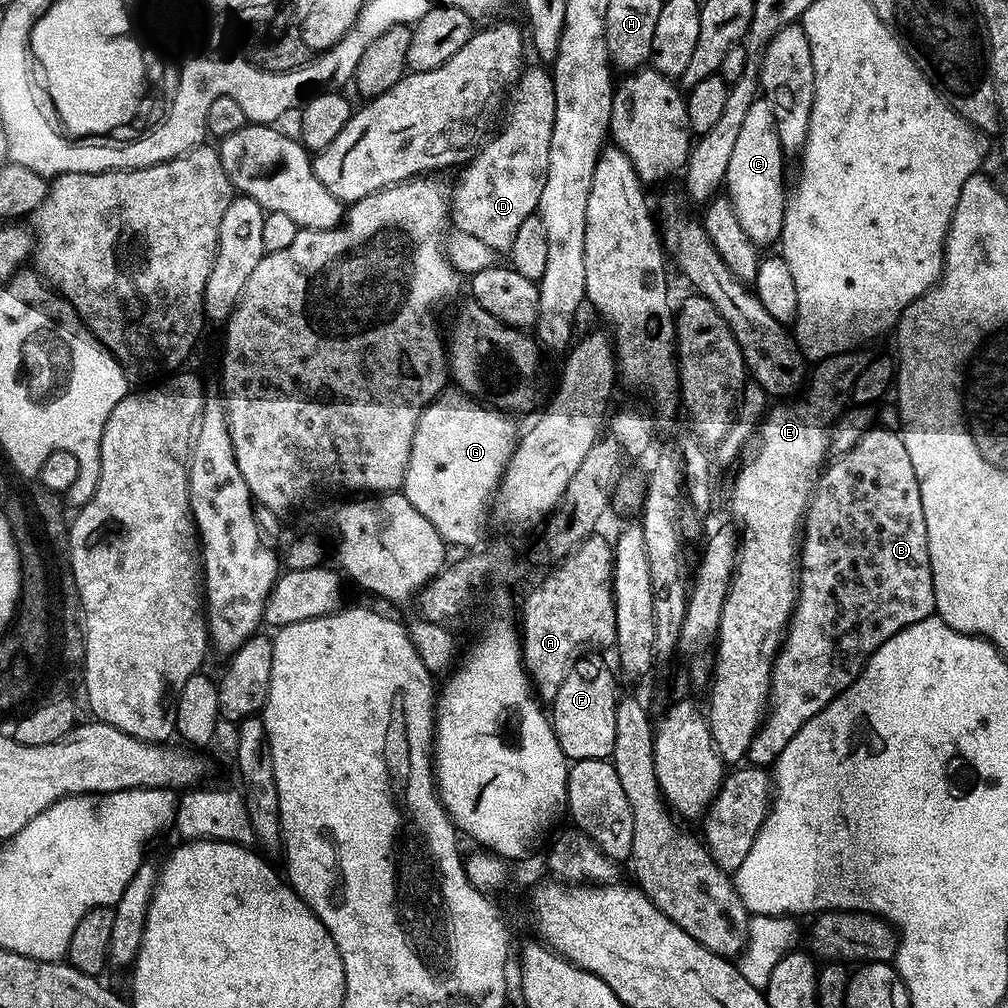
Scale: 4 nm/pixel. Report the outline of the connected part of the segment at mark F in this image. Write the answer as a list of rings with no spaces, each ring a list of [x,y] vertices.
[[[584,654],[569,668],[558,686],[558,694],[550,701],[550,719],[552,729],[562,746],[562,754],[569,762],[577,760],[606,760],[614,750],[614,710],[618,699],[616,692],[617,677],[608,669],[600,654]]]

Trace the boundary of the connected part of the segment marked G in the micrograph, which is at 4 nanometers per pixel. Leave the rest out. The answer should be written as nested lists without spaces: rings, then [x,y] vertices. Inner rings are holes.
[[[455,395],[433,400],[418,418],[402,491],[410,506],[438,530],[445,545],[476,546],[504,467],[516,448],[518,431],[515,419],[499,408]]]

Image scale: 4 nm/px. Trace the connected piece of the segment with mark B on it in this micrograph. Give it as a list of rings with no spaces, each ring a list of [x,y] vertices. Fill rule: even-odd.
[[[873,426],[853,448],[839,453],[835,459],[821,471],[804,512],[802,539],[798,544],[796,603],[782,643],[772,659],[768,706],[760,729],[748,746],[749,765],[775,765],[790,738],[858,679],[868,664],[868,657],[882,642],[894,638],[906,626],[922,622],[936,610],[926,514],[922,514],[918,474],[914,474],[910,454],[906,454],[903,435]]]

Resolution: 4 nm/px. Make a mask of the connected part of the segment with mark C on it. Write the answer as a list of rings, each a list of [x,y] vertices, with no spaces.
[[[758,98],[742,122],[723,183],[728,200],[734,206],[734,214],[738,214],[738,222],[742,222],[742,230],[746,230],[757,246],[775,245],[780,238],[786,207],[784,160],[786,154],[778,138],[774,110],[770,110],[763,98]]]

